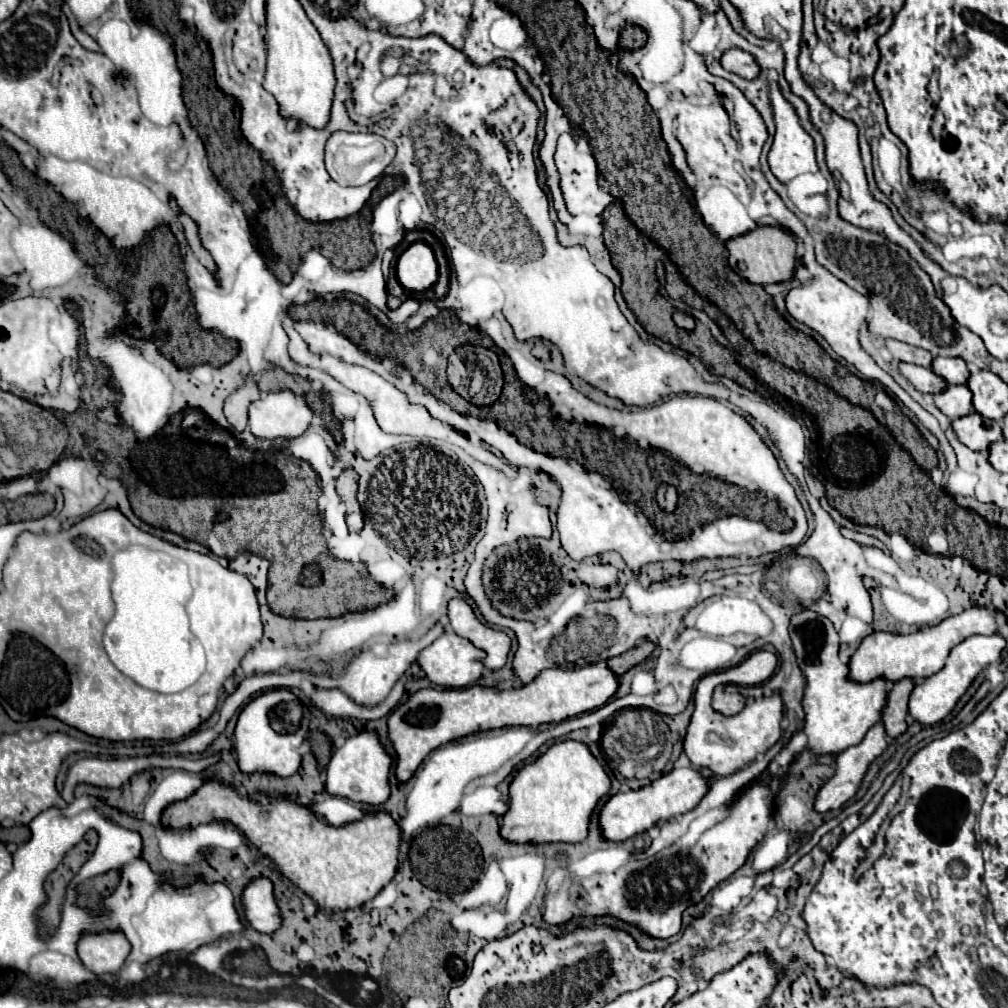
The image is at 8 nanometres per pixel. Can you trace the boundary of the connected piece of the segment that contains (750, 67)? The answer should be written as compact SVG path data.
M733 48L733 50L727 50L723 56L721 56L721 64L723 68L727 68L729 72L741 76L741 78L747 78L747 80L755 80L761 72L755 56L751 56L749 52L743 52L739 48Z

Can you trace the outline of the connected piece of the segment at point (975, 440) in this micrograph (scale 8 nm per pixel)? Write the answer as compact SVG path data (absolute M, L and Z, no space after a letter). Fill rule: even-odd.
M977 412L953 420L953 428L955 428L957 438L965 446L977 452L987 452L991 444L995 444L997 440L1003 440L1001 424L985 416L979 416Z

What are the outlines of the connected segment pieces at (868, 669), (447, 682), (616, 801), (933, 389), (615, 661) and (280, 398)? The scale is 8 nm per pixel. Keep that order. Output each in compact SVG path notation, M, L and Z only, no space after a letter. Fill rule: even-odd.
M973 606L963 610L961 614L945 618L941 624L913 632L913 634L893 634L893 632L873 632L869 634L857 652L849 660L851 668L851 680L855 682L869 682L879 676L883 676L889 682L901 680L901 678L929 678L935 672L939 672L951 650L963 642L965 638L973 634L995 634L997 632L997 610L989 606Z
M445 630L431 646L427 646L417 662L421 664L425 676L439 686L447 686L447 688L467 688L471 684L475 684L481 674L483 674L483 658L487 654L479 648L475 648L467 638L461 638L459 634L455 634L453 630Z
M673 768L671 772L663 774L649 786L643 786L641 790L627 790L619 792L609 798L609 802L603 806L599 824L603 828L603 836L607 840L627 840L633 838L651 826L655 826L657 820L667 820L677 814L685 814L693 810L701 798L709 792L709 776L703 774L699 768Z
M899 364L901 374L923 394L941 394L947 390L947 382L931 368L923 368L923 366L915 366L915 364Z
M645 640L641 646L631 648L631 650L623 652L623 654L615 656L615 658L609 658L609 660L607 660L607 666L609 666L617 676L621 676L621 674L629 672L633 666L641 664L643 660L647 660L653 650L655 650L655 644L649 642L649 640Z
M293 390L261 392L261 398L249 406L249 428L259 438L295 438L301 436L313 420L311 406Z

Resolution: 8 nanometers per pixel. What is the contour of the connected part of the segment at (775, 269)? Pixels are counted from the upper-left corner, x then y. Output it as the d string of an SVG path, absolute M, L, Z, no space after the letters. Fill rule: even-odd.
M759 226L739 238L733 238L727 242L727 248L731 252L731 264L735 264L735 272L743 276L745 280L753 284L775 284L775 282L787 282L795 276L797 266L797 242L791 232L783 228L773 226Z

